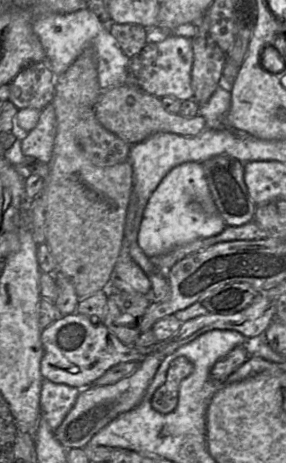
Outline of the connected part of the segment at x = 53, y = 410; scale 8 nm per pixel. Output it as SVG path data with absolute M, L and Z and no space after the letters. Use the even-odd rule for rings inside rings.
M44 379L41 385L41 416L56 430L74 406L81 390Z

